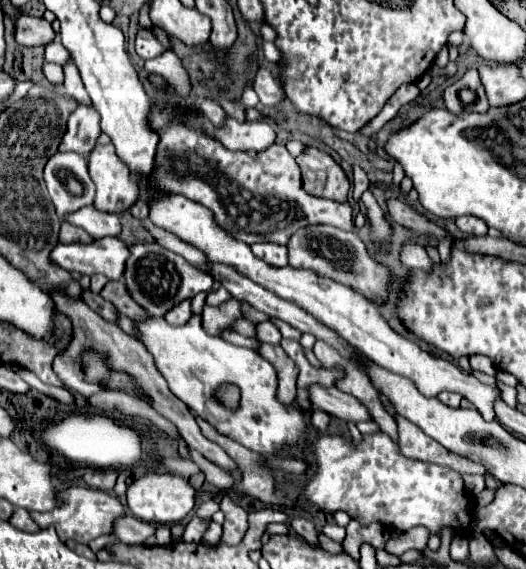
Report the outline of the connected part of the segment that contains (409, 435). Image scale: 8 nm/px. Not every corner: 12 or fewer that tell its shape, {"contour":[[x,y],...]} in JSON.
{"contour":[[395,416],[399,448],[407,458],[449,466],[461,474],[485,474],[445,450],[413,422]]}

